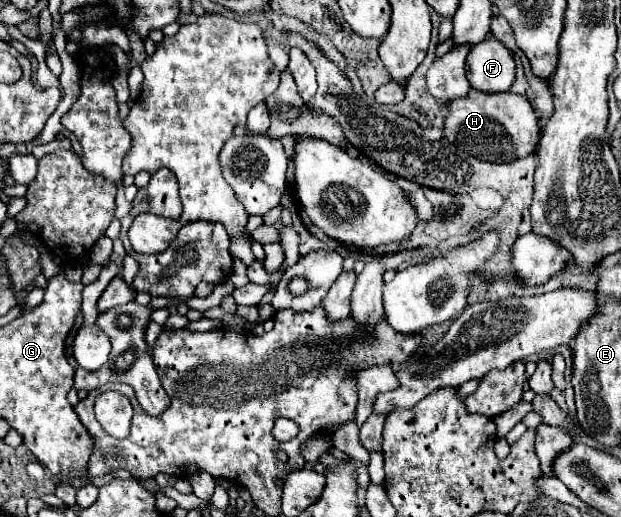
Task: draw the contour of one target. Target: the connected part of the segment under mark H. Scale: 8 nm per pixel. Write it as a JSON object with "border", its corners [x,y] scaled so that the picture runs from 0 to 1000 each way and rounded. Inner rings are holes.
{"border":[[[755,174],[749,190],[723,197],[723,224],[717,228],[717,267],[742,286],[752,286],[752,298],[758,298],[768,309],[820,317],[865,290],[871,251],[868,228],[849,186],[826,178],[781,182]]]}

